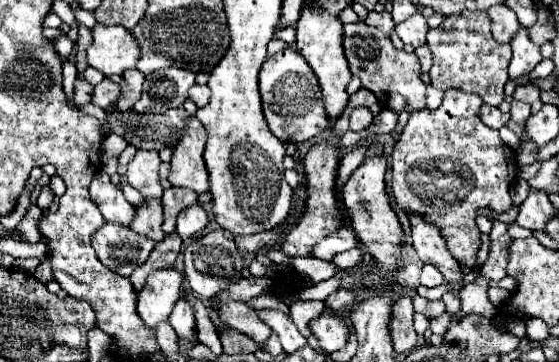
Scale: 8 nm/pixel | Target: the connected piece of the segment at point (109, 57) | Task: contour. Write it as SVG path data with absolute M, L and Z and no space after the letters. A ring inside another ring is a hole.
M97 23L91 29L91 37L93 43L85 51L87 65L103 75L121 75L125 69L133 69L139 61L139 45L131 39L129 29Z

